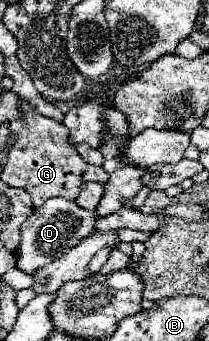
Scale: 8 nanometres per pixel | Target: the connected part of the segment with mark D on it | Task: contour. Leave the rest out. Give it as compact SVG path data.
M51 198L41 208L33 210L33 214L21 224L21 242L17 248L17 268L25 274L33 274L35 270L47 266L49 262L67 254L73 246L77 246L83 238L95 232L91 224L95 224L95 212L85 212L75 202Z

